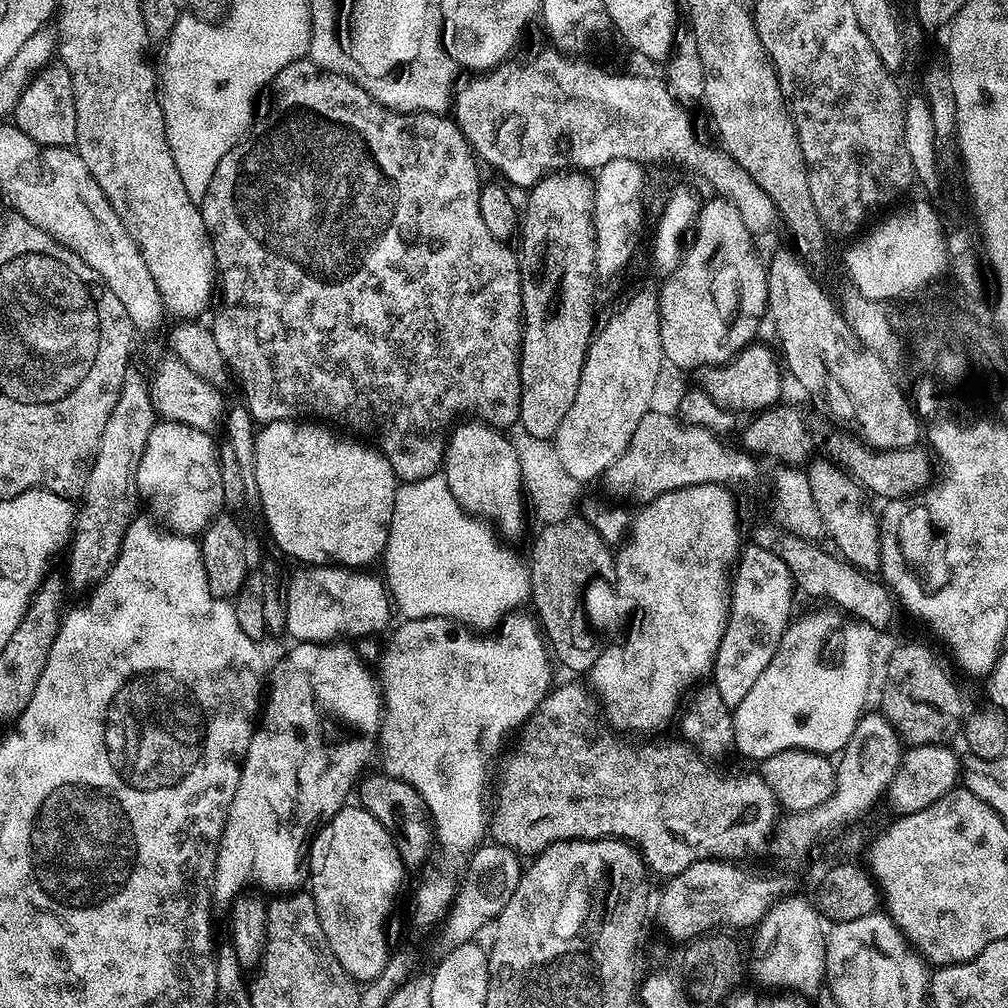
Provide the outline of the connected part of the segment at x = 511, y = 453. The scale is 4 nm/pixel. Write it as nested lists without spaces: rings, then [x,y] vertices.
[[[479,422],[461,423],[448,439],[442,475],[450,486],[450,494],[454,494],[469,516],[487,522],[501,537],[523,534],[524,506],[526,510],[523,474],[518,454],[503,431]]]

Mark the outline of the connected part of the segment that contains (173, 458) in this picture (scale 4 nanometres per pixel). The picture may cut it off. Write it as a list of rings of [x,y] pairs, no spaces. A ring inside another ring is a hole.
[[[161,419],[150,430],[137,468],[139,499],[148,503],[173,533],[195,537],[221,515],[225,507],[218,448],[213,437],[182,422]]]

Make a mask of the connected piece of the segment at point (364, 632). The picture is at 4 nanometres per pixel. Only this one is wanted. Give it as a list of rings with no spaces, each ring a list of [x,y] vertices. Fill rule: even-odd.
[[[313,565],[296,573],[284,597],[287,612],[286,632],[297,643],[335,643],[383,633],[391,625],[391,597],[385,583],[367,572],[337,565]],[[372,617],[380,618],[372,622]]]

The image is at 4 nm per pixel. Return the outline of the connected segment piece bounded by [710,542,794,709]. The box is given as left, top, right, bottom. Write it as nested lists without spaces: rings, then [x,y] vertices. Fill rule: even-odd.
[[[753,542],[745,543],[734,568],[732,609],[728,611],[728,625],[716,651],[710,677],[728,708],[736,708],[754,687],[754,682],[758,682],[762,670],[770,666],[770,658],[774,658],[793,615],[792,592],[794,583],[791,572],[778,552],[764,549]]]

